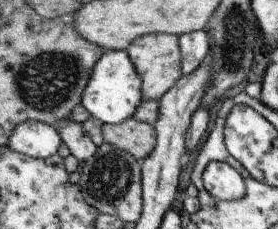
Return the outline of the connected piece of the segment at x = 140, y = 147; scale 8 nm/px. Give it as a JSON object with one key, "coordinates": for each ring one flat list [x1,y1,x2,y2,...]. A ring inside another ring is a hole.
{"coordinates":[[128,118,122,123,105,123,105,140,110,146,143,160,156,145,153,126,134,118]]}

